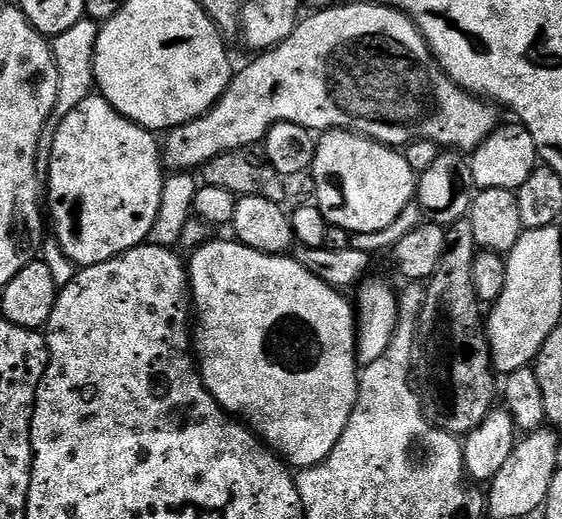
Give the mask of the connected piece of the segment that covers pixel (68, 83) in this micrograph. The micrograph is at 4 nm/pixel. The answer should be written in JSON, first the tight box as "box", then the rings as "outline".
{"box":[36,17,99,199],"outline":[[[88,17],[77,22],[72,29],[53,38],[54,59],[58,67],[58,97],[53,111],[45,122],[44,129],[40,133],[40,142],[36,151],[36,193],[40,199],[45,198],[49,189],[50,161],[52,157],[53,142],[56,133],[63,123],[64,117],[68,116],[76,106],[80,105],[87,96],[92,93],[94,87],[94,51],[95,37],[98,35],[99,24]]]}

